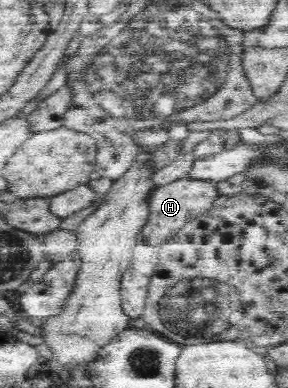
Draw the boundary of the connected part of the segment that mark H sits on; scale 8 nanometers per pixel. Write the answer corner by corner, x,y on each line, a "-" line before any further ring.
184,178
163,185
163,187
154,188
148,197
150,213
147,223
141,228
141,240
152,245
160,245
168,239
173,239
173,236
181,231
189,220
204,215
219,196
216,183
211,180

